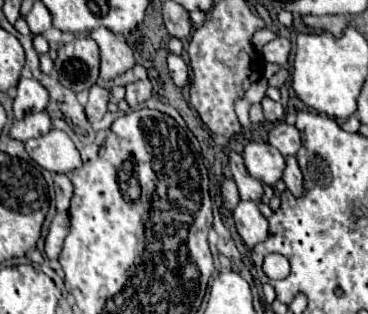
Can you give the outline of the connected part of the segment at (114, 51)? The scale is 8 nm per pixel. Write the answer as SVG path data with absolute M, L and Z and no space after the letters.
M97 29L95 33L91 33L91 39L101 49L101 81L107 83L135 67L133 51L123 37L107 33L107 29Z

